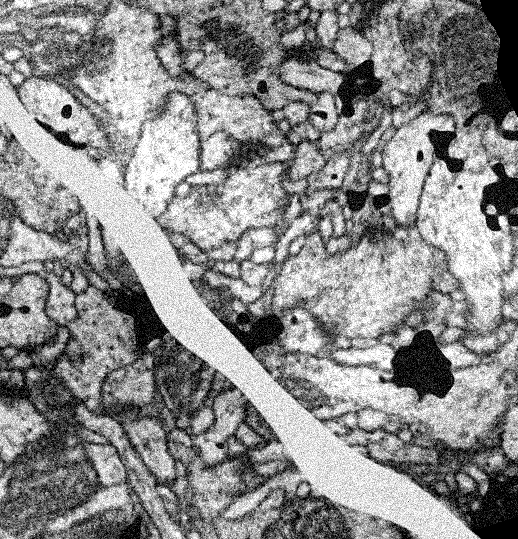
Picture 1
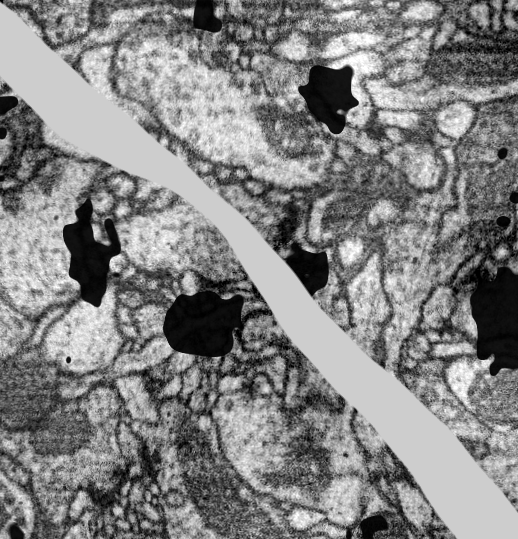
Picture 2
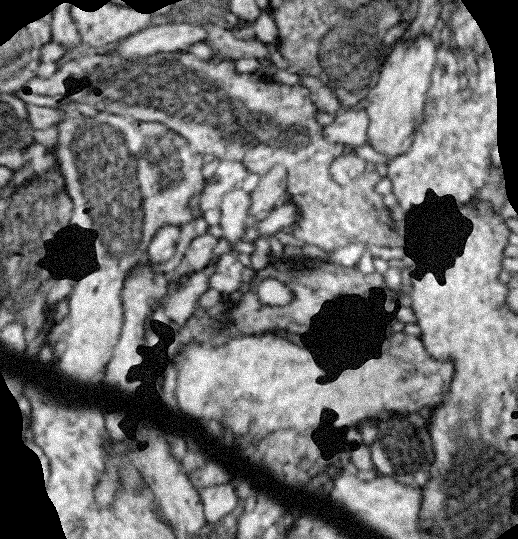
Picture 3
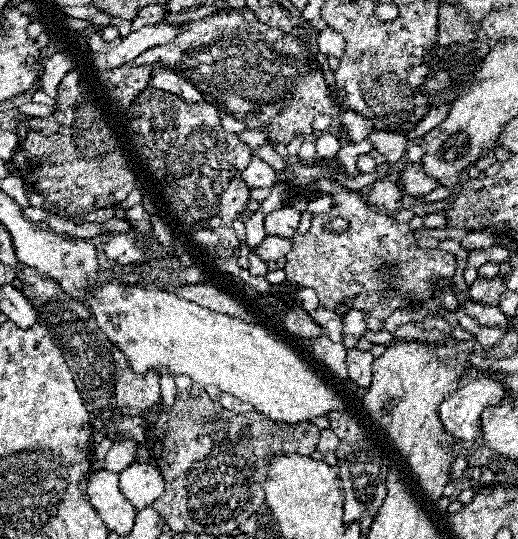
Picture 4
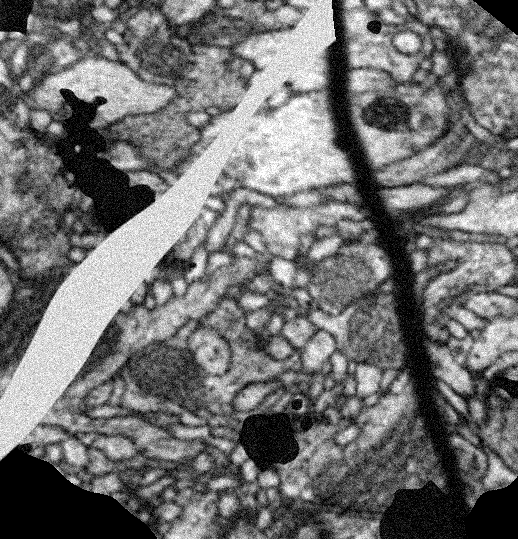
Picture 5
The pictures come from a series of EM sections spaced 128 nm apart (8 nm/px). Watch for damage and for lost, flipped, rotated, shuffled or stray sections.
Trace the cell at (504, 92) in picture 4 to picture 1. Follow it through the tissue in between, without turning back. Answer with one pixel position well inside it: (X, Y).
(406, 160)

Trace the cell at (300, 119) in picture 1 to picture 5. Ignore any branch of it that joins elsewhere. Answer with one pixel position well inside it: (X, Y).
(369, 381)

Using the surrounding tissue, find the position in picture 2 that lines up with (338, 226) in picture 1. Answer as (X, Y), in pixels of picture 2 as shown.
(191, 289)

